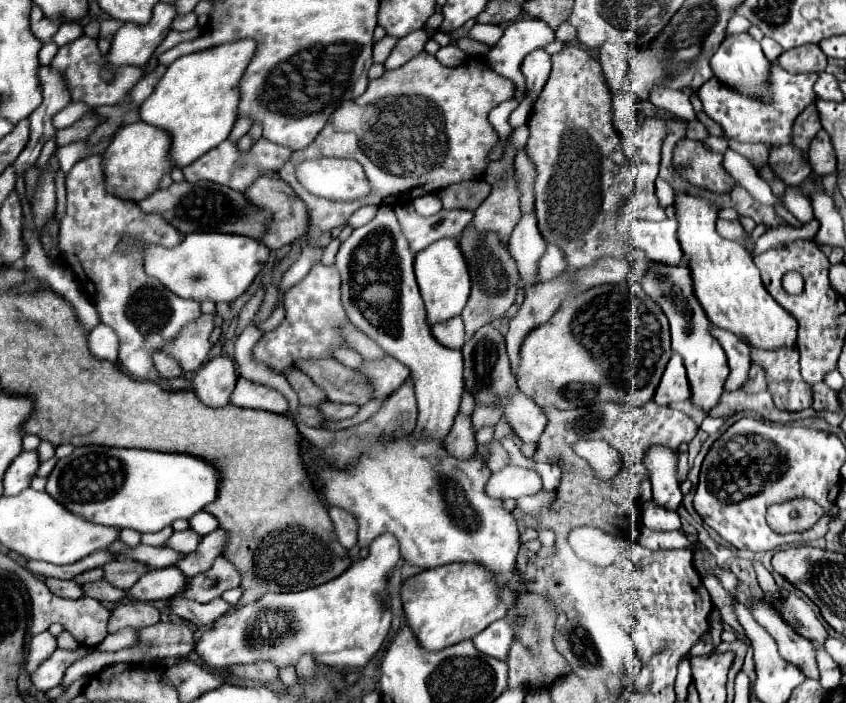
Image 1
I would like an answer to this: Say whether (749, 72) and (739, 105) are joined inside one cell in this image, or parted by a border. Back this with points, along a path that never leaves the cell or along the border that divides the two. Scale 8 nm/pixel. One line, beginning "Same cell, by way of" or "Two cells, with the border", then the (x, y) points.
Two cells, with the border (718, 80), (736, 92), (742, 93), (744, 96), (751, 96), (756, 100), (769, 102)

